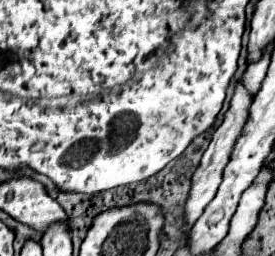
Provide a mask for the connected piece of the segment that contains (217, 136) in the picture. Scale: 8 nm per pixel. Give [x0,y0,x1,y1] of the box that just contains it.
[185,81,253,231]

